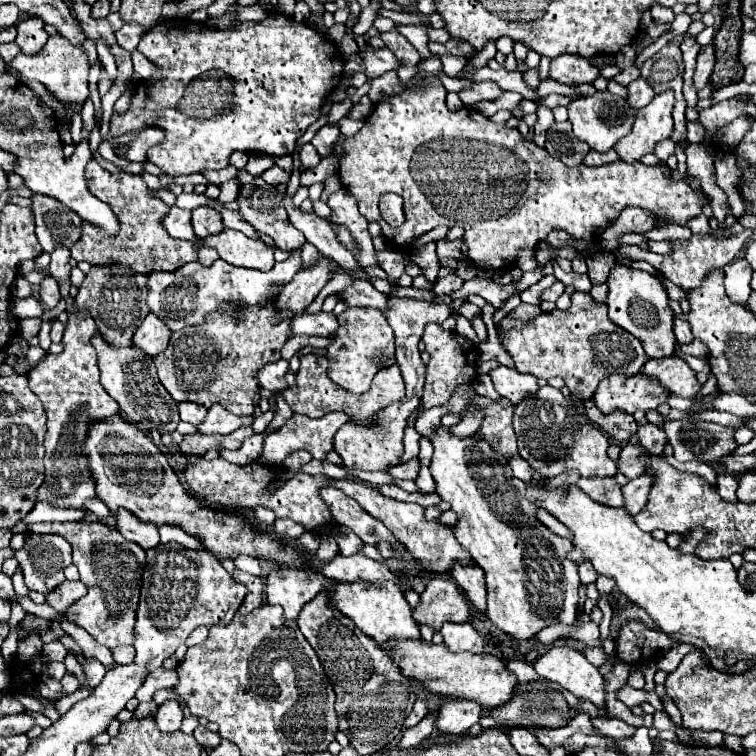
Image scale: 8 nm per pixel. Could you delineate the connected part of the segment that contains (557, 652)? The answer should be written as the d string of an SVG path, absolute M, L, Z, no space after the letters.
M554 645L536 659L534 669L540 677L558 683L576 697L592 701L598 709L606 707L606 679L580 651Z

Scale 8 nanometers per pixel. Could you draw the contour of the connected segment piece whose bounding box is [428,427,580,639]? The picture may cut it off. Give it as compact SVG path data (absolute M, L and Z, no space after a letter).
M438 427L438 431L434 435L428 437L434 445L434 455L432 455L432 463L430 463L430 473L436 481L436 495L446 501L452 511L458 515L458 523L452 527L458 543L472 555L472 559L484 569L486 573L486 589L488 589L488 617L494 625L498 625L500 631L504 631L506 635L514 637L514 639L532 639L538 631L542 631L544 627L548 625L554 625L554 623L574 623L576 621L576 605L578 605L578 587L580 587L580 579L578 579L578 565L574 561L568 559L568 553L574 549L572 541L570 539L564 539L564 537L558 537L556 533L552 533L544 523L538 521L536 517L536 509L538 509L538 503L530 501L526 497L526 483L518 477L514 477L508 461L500 455L500 453L494 453L494 449L490 449L490 445L486 441L476 441L474 437L466 437L466 439L460 439L460 437L454 437L448 433L446 427Z

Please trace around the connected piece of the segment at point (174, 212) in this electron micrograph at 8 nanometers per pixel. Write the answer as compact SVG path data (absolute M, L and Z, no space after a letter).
M172 205L168 215L162 217L162 225L168 231L168 235L174 239L188 239L192 243L198 241L194 237L192 225L190 225L190 211L188 209L180 209L178 205Z

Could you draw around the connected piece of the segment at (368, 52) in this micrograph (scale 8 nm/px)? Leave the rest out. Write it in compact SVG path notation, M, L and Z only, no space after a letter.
M366 45L362 51L358 51L358 55L362 57L362 65L366 69L366 75L372 79L384 75L386 71L390 71L398 65L398 61L390 49L374 49L374 47Z

